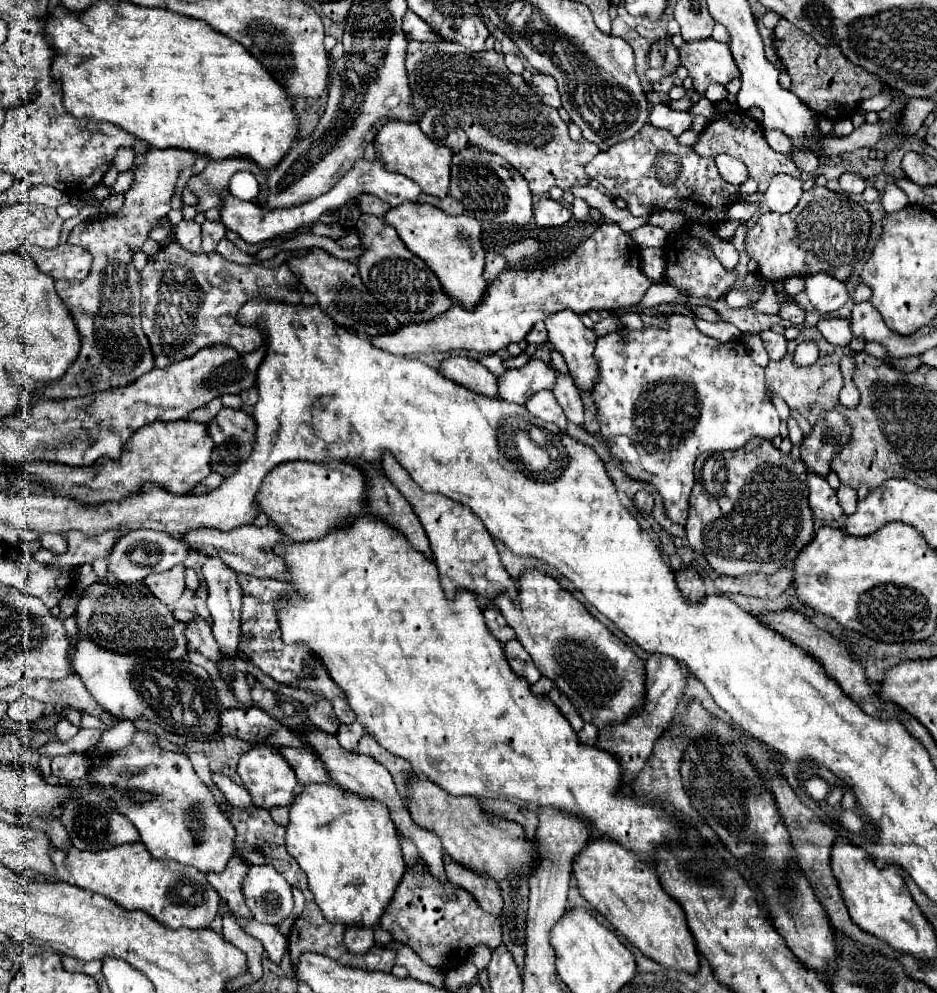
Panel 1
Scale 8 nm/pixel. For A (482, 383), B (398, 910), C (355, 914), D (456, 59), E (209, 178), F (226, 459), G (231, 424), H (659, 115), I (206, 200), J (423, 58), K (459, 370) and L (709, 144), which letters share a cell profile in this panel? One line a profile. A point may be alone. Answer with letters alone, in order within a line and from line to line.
A K
B
C
D J
E I
F G
H
L

